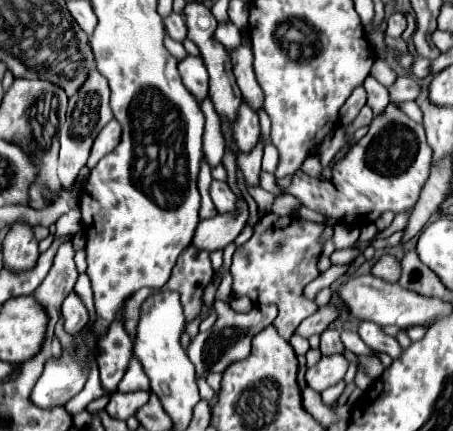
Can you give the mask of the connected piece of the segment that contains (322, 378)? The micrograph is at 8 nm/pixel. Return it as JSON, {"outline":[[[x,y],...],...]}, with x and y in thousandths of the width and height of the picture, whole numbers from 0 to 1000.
{"outline":[[[733,824],[733,828],[711,828],[702,847],[684,852],[675,861],[675,889],[693,907],[711,912],[724,898],[737,898],[746,884],[759,879],[768,861],[768,838],[759,824]]]}

